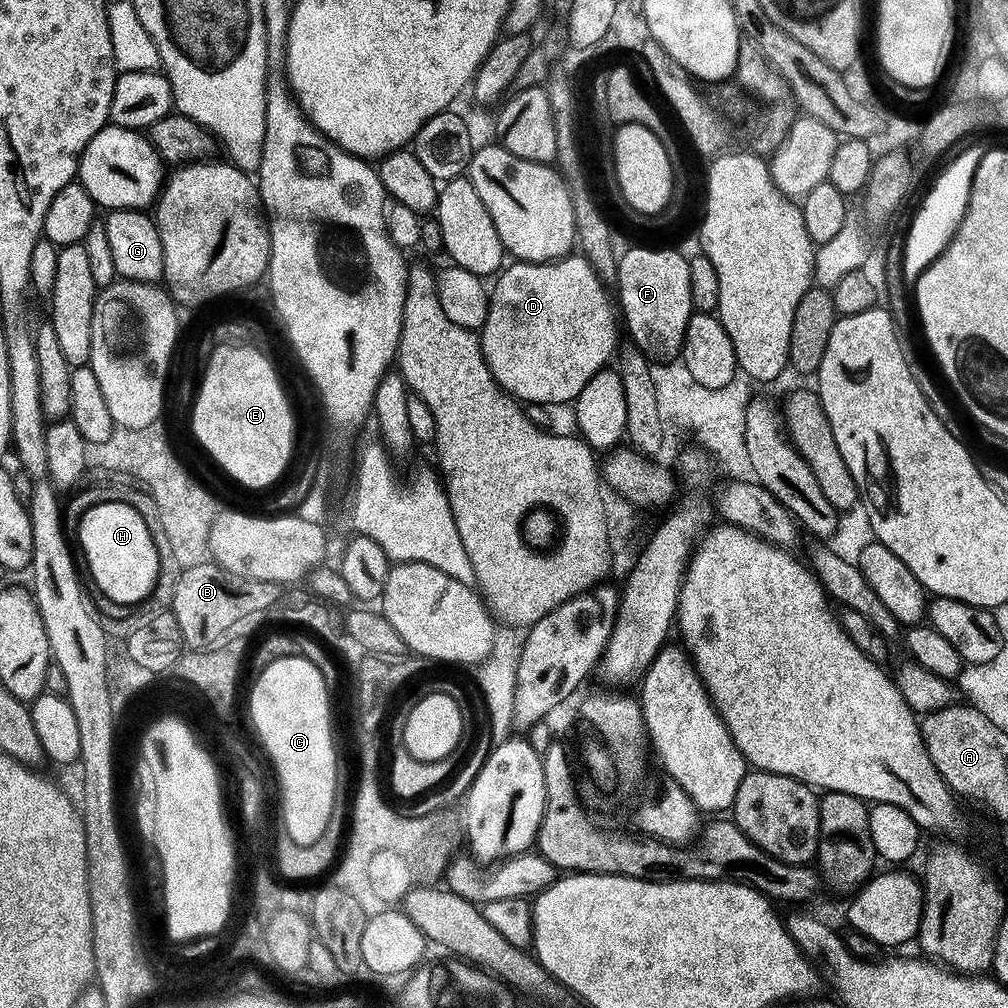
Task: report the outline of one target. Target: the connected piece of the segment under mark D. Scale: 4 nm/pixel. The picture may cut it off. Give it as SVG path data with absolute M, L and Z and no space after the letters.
M569 254L560 260L547 260L541 264L529 260L510 264L495 277L496 285L491 285L489 312L478 332L486 366L499 388L525 405L571 405L576 396L582 394L586 382L613 363L617 345L622 340L613 297L612 300L608 297L609 289L581 254Z

